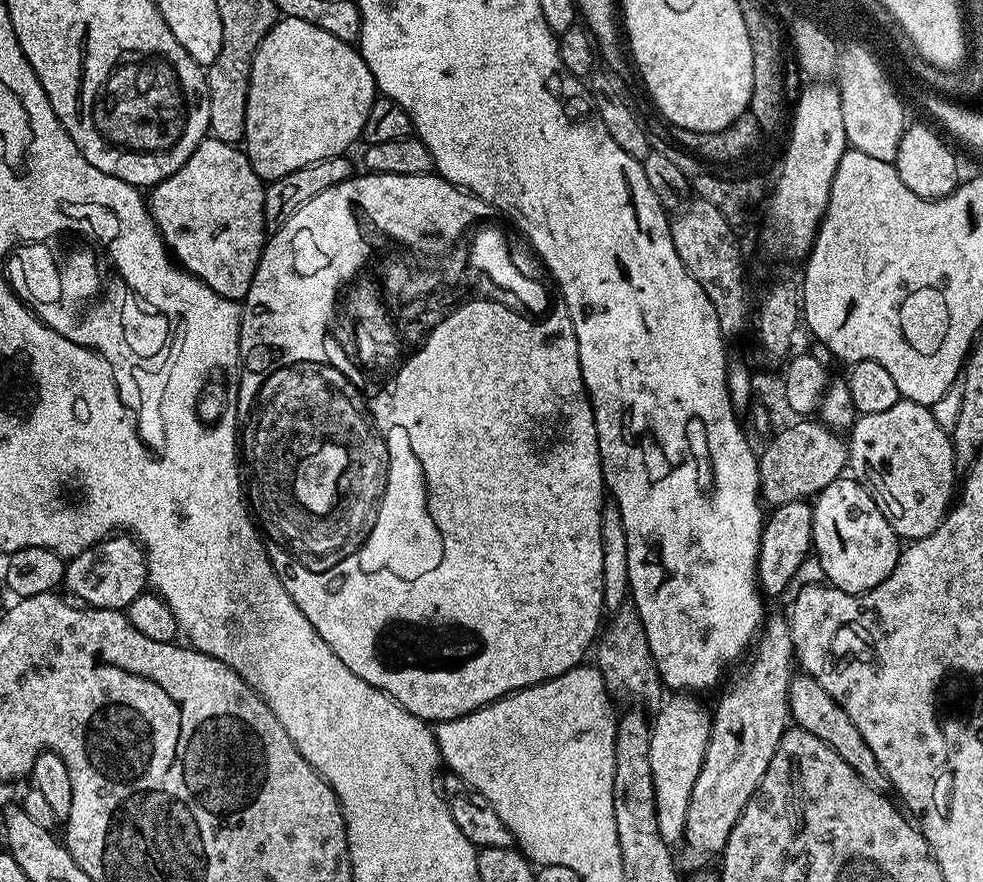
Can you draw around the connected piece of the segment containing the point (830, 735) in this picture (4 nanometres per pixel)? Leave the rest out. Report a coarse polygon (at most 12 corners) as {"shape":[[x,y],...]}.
{"shape":[[793,675],[788,715],[870,787],[888,779],[850,714],[813,676]]}

